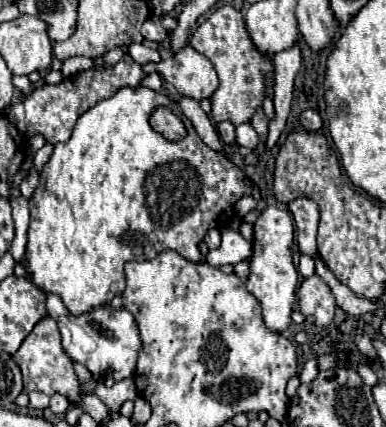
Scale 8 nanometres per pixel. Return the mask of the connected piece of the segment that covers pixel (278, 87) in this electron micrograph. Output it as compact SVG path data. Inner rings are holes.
M295 44L291 50L279 52L273 56L273 68L275 68L275 86L273 86L273 104L275 104L275 116L269 120L269 132L265 138L265 148L273 148L285 128L285 120L291 110L291 94L293 94L293 80L301 66L301 52L299 44Z

